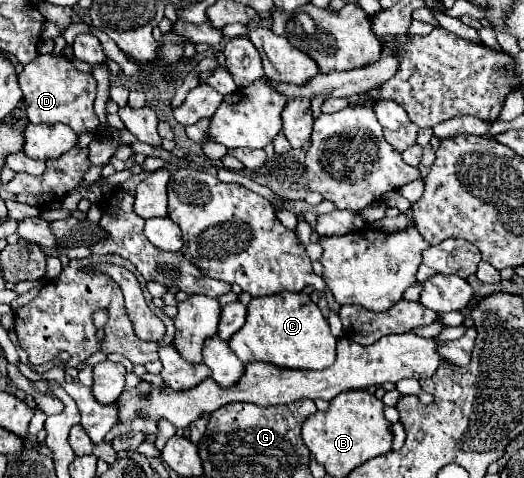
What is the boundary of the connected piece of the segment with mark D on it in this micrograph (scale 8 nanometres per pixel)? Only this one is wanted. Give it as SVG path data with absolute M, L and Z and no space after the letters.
M39 54L33 62L29 62L19 74L19 88L23 92L27 120L31 124L51 124L63 122L73 128L75 134L81 132L99 132L99 118L95 116L95 78L91 74L83 74L73 68L73 64L65 56L57 54Z

